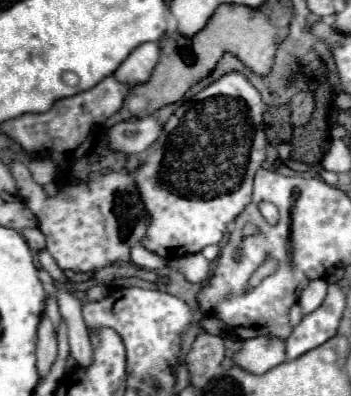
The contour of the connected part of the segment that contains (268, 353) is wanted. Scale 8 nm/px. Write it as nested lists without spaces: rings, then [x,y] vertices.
[[[271,336],[249,338],[243,342],[243,348],[235,354],[235,364],[253,374],[263,374],[285,360],[285,340]]]

